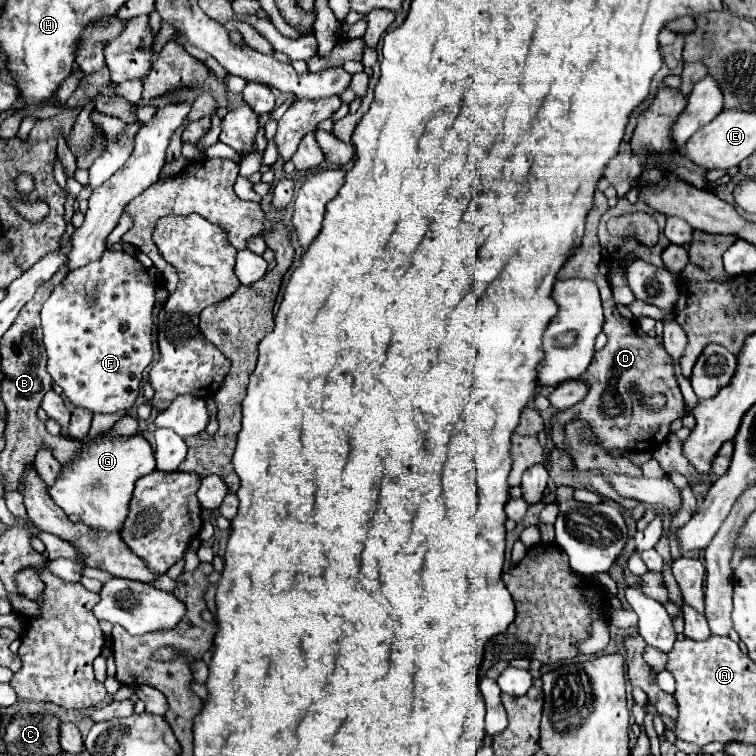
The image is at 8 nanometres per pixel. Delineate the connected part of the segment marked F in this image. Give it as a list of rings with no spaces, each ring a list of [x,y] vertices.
[[[105,250],[99,260],[71,270],[69,276],[53,290],[41,308],[43,340],[49,354],[47,372],[75,406],[83,406],[91,412],[117,412],[133,406],[141,374],[153,360],[151,328],[155,302],[153,278],[137,258],[121,250]]]

